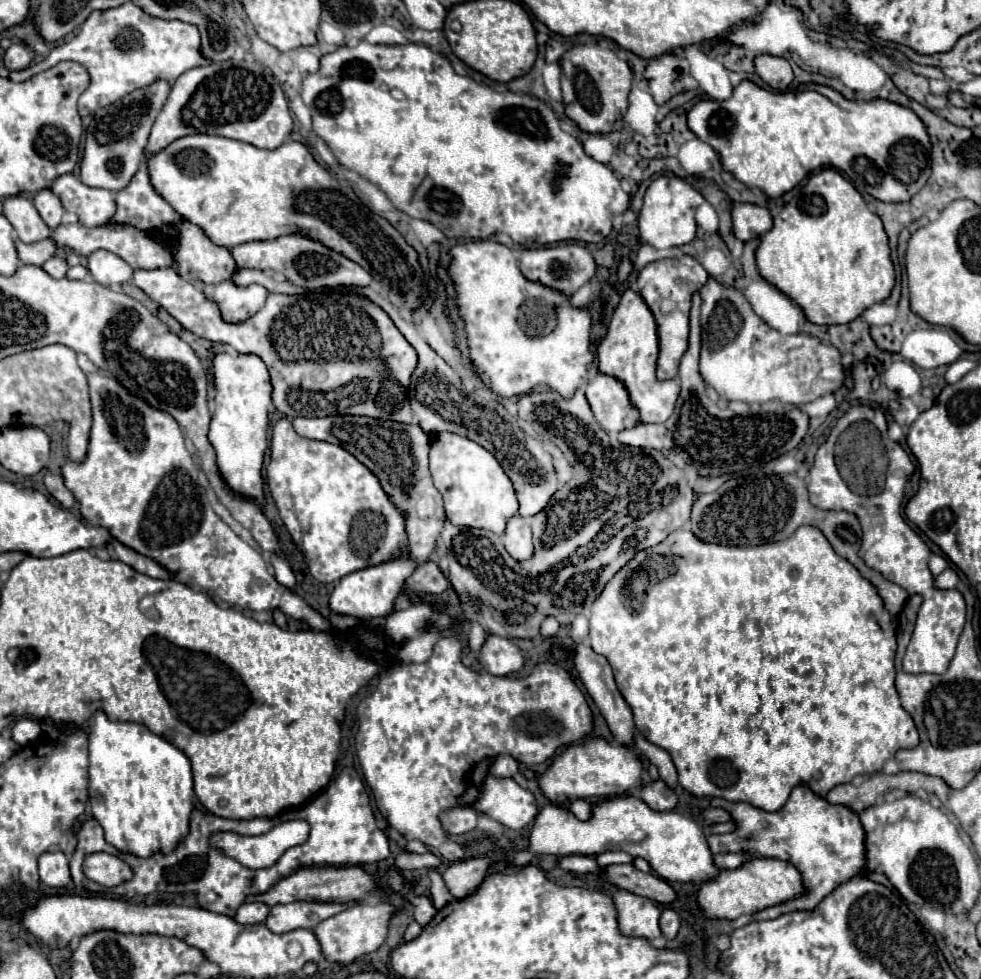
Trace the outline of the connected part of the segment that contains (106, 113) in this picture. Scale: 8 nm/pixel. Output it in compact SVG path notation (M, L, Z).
M158 79L152 85L140 87L138 91L132 91L130 95L118 99L118 103L110 103L94 113L94 119L88 125L84 157L80 163L82 183L110 191L120 191L128 185L128 181L144 159L144 147L150 129L170 95L170 87L170 83Z

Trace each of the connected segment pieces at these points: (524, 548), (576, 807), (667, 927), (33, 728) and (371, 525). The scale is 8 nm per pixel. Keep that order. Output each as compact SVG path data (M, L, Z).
M514 515L508 521L508 527L506 527L502 541L504 541L506 551L518 561L526 561L526 559L530 559L530 555L534 555L532 527L522 515Z
M574 799L574 801L570 801L568 809L570 809L578 819L582 819L582 821L590 819L590 805L588 805L584 799Z
M664 909L662 915L660 915L660 929L662 929L662 935L666 939L674 939L676 933L678 933L678 927L680 927L680 917L676 911L672 909Z
M22 719L16 721L14 729L12 729L12 739L20 745L28 745L32 741L36 741L40 737L40 725L32 719Z
M288 419L274 425L266 473L276 507L290 509L280 517L298 549L302 543L304 561L320 583L388 561L406 545L404 517L394 509L378 479L342 447L298 435Z

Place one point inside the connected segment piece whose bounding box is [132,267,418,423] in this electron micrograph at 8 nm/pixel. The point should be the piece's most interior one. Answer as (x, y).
(297, 336)

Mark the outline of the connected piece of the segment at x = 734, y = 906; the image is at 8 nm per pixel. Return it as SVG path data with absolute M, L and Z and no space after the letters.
M750 859L736 869L724 869L714 879L702 883L696 893L696 903L710 919L736 919L740 915L752 915L764 907L794 899L802 893L802 877L796 867L792 867L790 879L790 863L780 859Z

